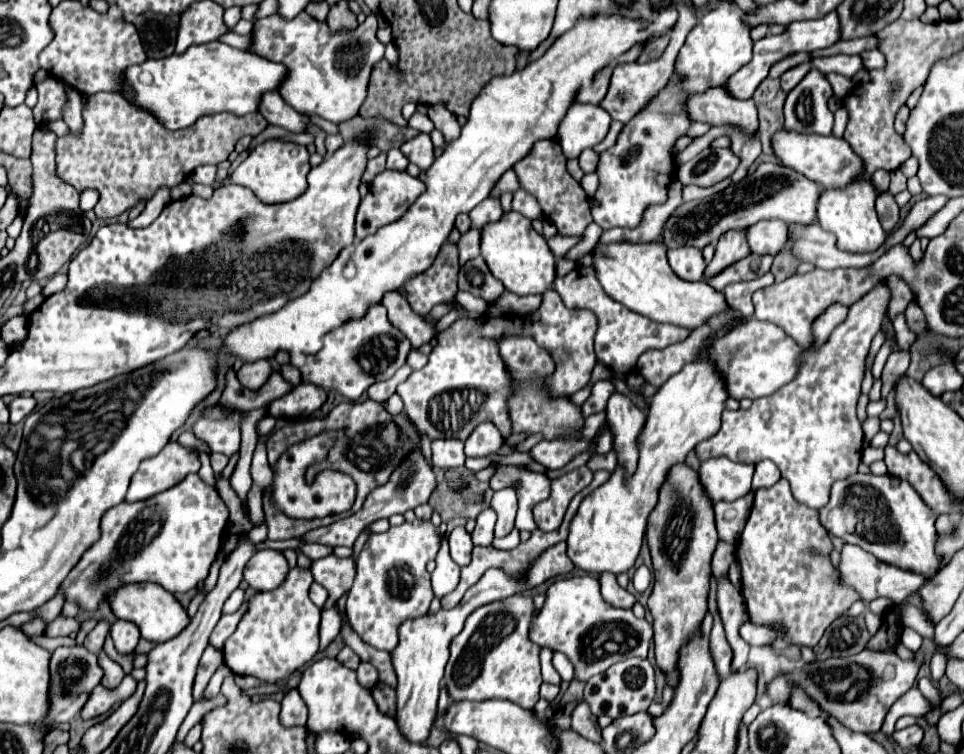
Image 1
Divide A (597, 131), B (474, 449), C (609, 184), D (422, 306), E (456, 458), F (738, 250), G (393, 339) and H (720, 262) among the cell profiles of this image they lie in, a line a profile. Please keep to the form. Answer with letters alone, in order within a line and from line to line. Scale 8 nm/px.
A
B
C
D
E
F H
G

